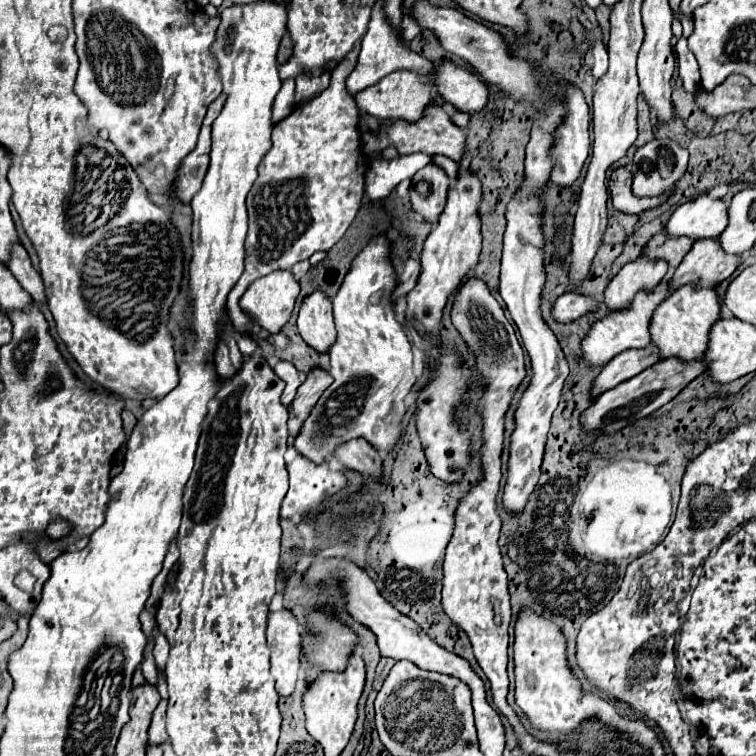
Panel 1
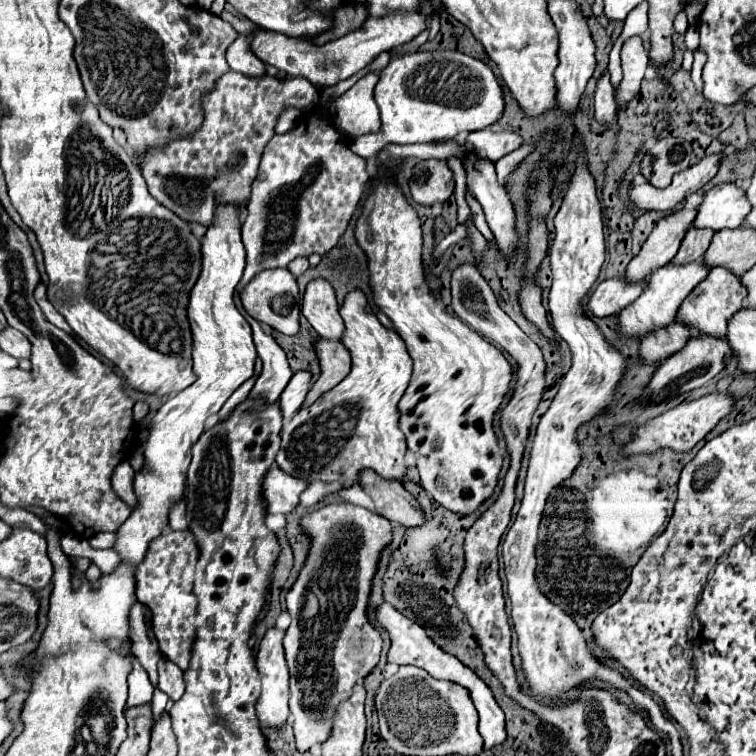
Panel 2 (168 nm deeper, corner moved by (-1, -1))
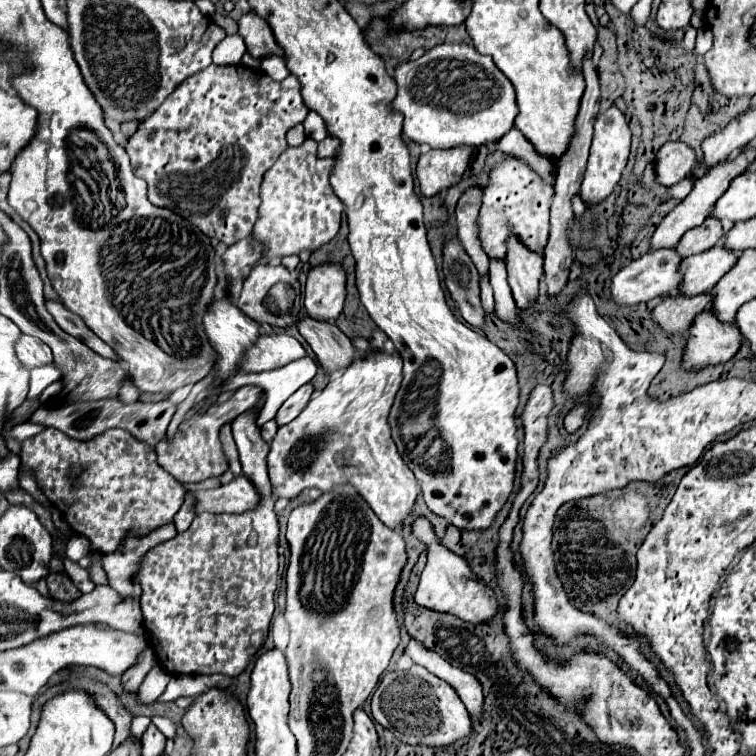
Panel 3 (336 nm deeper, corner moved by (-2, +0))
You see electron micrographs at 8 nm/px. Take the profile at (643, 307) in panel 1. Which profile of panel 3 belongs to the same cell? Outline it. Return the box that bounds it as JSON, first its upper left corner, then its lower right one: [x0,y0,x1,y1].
[679,244,739,296]

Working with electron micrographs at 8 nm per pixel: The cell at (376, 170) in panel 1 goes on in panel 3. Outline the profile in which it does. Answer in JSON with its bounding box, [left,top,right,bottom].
[481,278,493,316]

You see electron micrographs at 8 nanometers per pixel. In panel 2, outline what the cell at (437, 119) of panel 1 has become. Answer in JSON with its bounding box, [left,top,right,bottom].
[462,151,516,255]

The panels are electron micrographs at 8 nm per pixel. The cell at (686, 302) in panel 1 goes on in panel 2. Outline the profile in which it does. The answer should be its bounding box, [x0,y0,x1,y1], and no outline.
[676,267,746,337]

